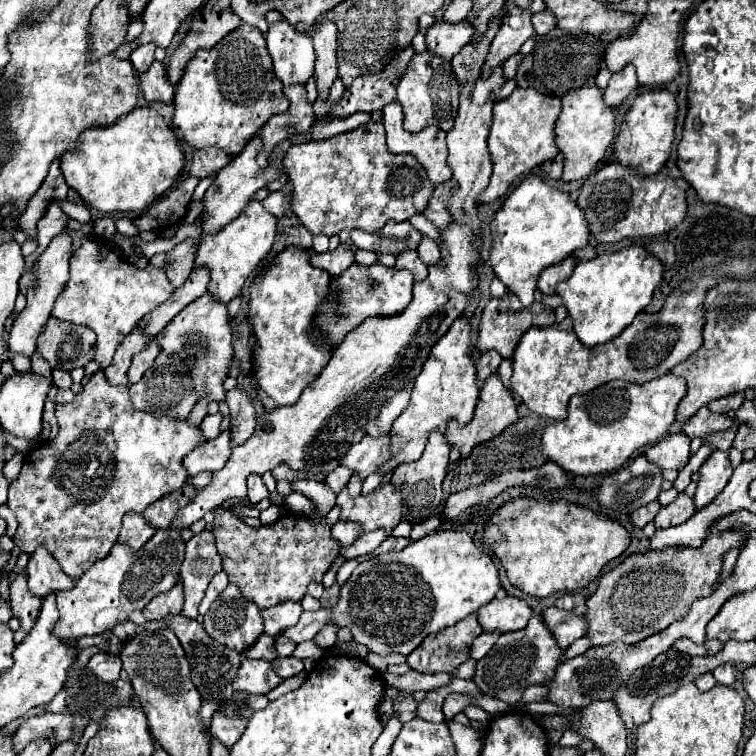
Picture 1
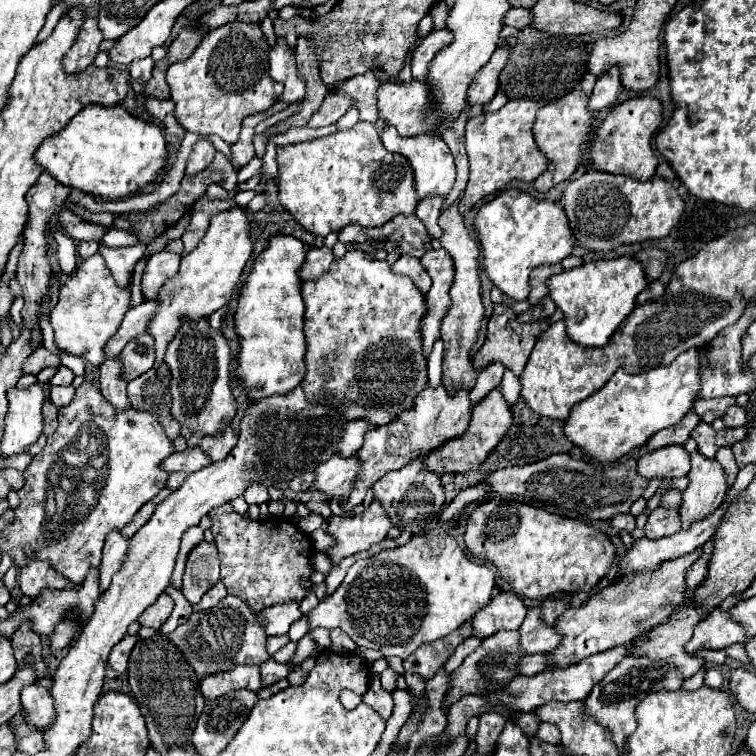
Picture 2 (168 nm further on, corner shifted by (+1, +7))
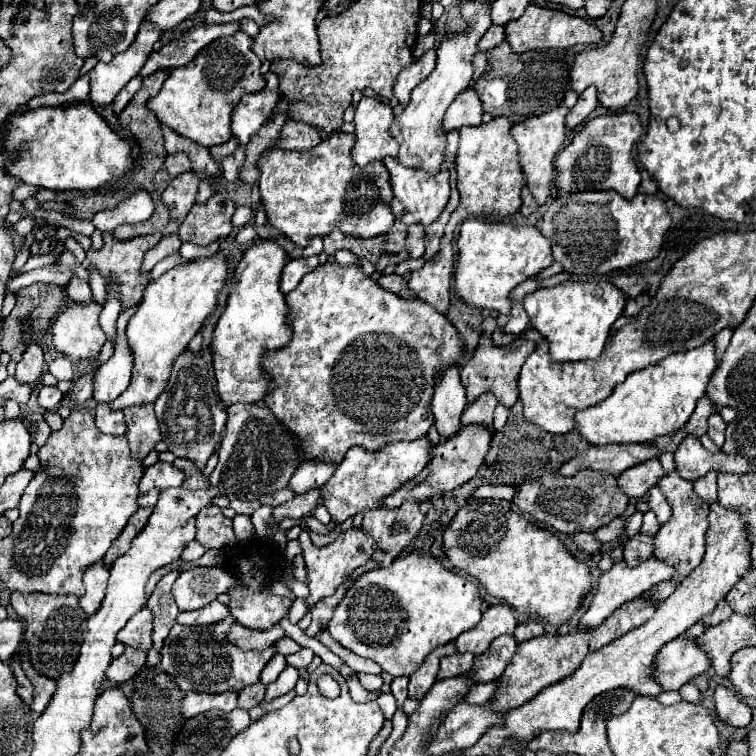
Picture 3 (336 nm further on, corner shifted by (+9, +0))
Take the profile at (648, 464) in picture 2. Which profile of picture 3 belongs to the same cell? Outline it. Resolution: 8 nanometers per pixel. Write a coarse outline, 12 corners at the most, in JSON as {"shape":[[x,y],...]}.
{"shape":[[650,459],[618,477],[628,497],[642,497],[664,477],[660,459]]}

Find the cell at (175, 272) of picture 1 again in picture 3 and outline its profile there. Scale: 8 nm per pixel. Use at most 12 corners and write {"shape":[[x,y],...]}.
{"shape":[[214,193],[194,203],[178,233],[210,245],[232,233],[234,201]]}

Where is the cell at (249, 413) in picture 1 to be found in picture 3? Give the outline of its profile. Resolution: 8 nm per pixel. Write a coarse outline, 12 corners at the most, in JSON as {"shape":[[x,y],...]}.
{"shape":[[176,459],[176,467],[186,471],[184,487],[208,487],[208,475],[196,471],[194,463]]}

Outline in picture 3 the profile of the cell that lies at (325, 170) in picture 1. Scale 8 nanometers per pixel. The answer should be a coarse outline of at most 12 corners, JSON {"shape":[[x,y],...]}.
{"shape":[[354,133],[260,157],[268,221],[296,245],[388,233],[382,161]]}

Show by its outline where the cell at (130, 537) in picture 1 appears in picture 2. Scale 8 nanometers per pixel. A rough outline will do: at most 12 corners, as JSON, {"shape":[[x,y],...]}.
{"shape":[[110,532],[100,566],[100,592],[120,570],[130,540]]}

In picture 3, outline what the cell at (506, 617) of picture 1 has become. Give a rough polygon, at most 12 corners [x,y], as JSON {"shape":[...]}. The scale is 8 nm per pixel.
{"shape":[[506,603],[488,607],[476,627],[454,641],[460,653],[482,655],[496,637],[512,635]]}

